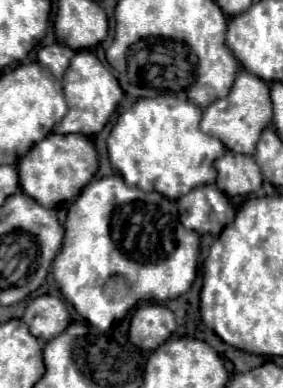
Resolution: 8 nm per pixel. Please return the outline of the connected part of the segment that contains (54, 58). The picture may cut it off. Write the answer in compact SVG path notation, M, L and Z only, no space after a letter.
M54 43L54 45L42 47L38 51L38 63L42 67L46 67L48 71L52 71L52 75L56 75L56 79L62 79L72 55L74 55L74 51L68 51L68 47Z

